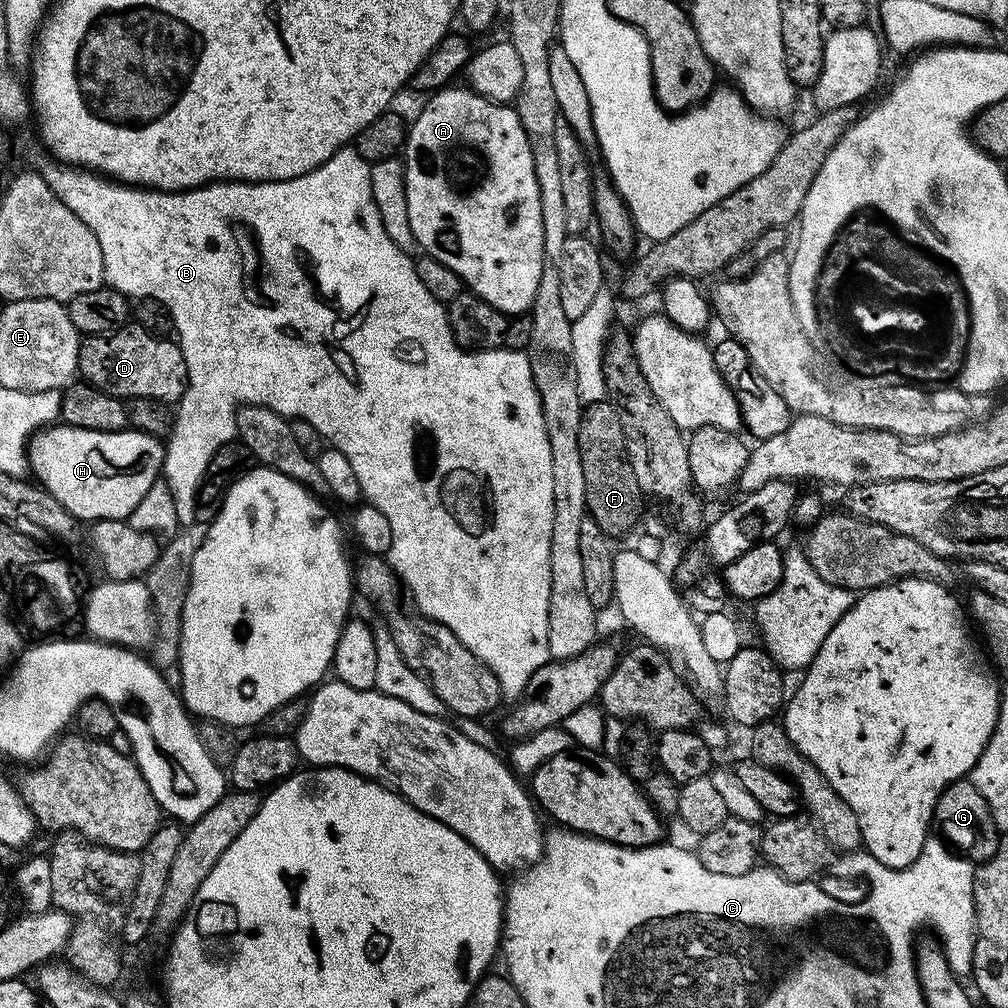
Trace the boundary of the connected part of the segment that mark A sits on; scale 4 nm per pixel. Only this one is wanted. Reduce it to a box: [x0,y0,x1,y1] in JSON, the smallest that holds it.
[402,86,542,317]

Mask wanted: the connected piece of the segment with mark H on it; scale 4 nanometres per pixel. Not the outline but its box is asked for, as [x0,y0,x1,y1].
[28,422,166,522]

